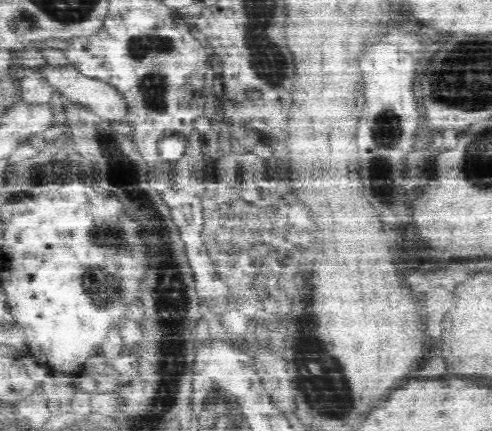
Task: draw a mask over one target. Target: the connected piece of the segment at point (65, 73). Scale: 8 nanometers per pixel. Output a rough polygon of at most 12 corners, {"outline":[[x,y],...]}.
{"outline":[[77,67],[41,71],[71,101],[105,119],[126,121],[130,107],[111,83]]}

